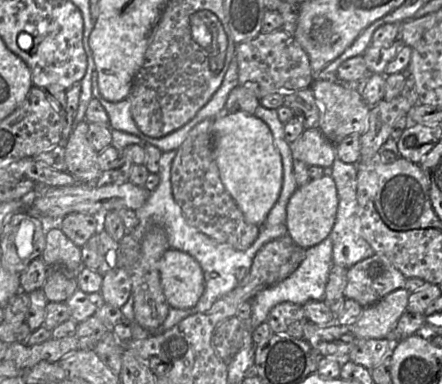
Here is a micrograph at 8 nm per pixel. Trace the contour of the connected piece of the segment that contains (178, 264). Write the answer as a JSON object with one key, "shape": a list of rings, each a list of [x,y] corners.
{"shape":[[[167,250],[158,264],[161,285],[168,305],[177,309],[194,307],[205,290],[199,262],[188,253]]]}

